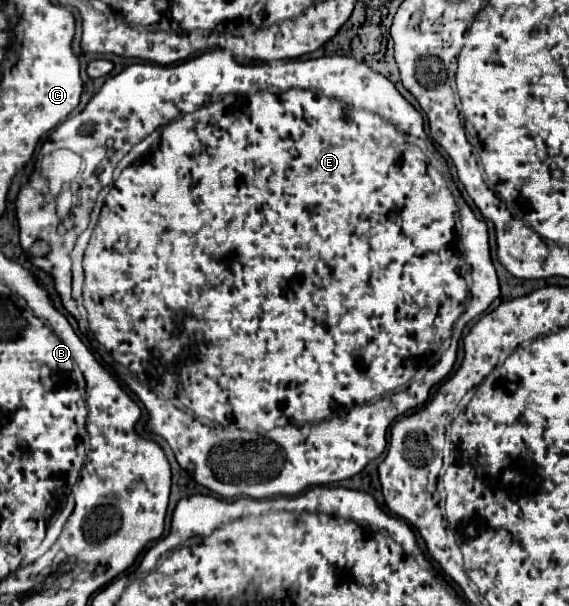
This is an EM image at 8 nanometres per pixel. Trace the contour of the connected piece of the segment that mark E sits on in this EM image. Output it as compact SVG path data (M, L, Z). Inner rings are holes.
M216 48L216 49L215 49L215 50L209 50L209 51L206 51L206 52L202 52L202 54L198 54L198 56L194 56L194 58L190 58L190 60L186 60L186 62L178 62L178 64L170 64L170 66L158 66L158 64L155 64L155 63L151 63L151 62L146 62L146 64L132 64L132 66L128 66L128 68L124 68L124 70L122 70L122 72L120 72L120 74L116 74L116 76L112 76L112 78L108 78L108 80L106 80L106 82L104 82L104 86L102 86L102 88L100 88L100 92L98 92L98 94L96 94L96 96L94 96L94 98L92 98L92 100L90 100L90 102L88 102L88 106L86 106L86 108L84 108L84 110L82 110L82 112L80 112L80 114L76 114L76 116L72 116L72 118L68 118L68 120L66 120L66 122L64 122L64 124L78 124L78 130L74 130L74 132L72 132L72 136L64 136L64 140L60 140L60 136L58 136L58 138L56 138L56 140L54 140L54 146L56 146L56 148L68 148L68 150L74 150L74 148L94 148L94 146L106 146L106 144L108 144L108 146L110 146L110 150L114 150L114 152L116 152L116 154L118 154L118 156L124 156L124 152L128 152L128 150L130 150L130 148L132 148L132 146L134 146L134 144L136 144L136 145L135 145L135 146L134 146L134 147L133 147L133 148L132 148L132 150L131 150L131 151L130 151L130 152L129 152L129 153L128 153L128 154L127 154L127 155L126 155L126 156L125 156L125 157L124 157L124 158L123 158L123 159L122 159L122 160L121 160L121 161L120 161L120 163L119 163L119 164L118 164L118 166L117 166L117 168L116 168L116 169L115 169L115 171L114 171L114 175L120 175L120 174L121 174L121 172L122 172L122 171L123 171L123 170L124 170L124 168L125 168L125 167L126 167L126 166L128 166L128 168L126 168L126 170L124 170L124 172L122 172L122 176L120 176L120 178L118 178L118 180L116 180L116 182L114 182L114 186L112 186L112 190L110 190L110 192L109 192L109 191L108 191L108 190L107 190L107 191L102 191L102 192L101 192L101 193L100 193L100 195L99 195L99 196L98 196L98 198L97 198L97 200L96 200L96 204L95 204L95 207L94 207L94 209L93 209L93 213L92 213L92 214L91 214L91 223L90 223L90 225L89 225L89 227L88 227L88 228L87 228L87 229L86 229L86 230L85 230L85 231L84 231L84 232L83 232L83 233L82 233L82 234L81 234L81 235L80 235L80 236L79 236L79 237L78 237L78 234L76 234L76 232L80 232L80 230L76 230L76 228L74 228L74 226L70 226L70 218L66 218L66 220L60 220L60 218L58 218L58 214L56 214L56 212L54 212L54 206L46 206L46 208L42 208L42 200L46 200L46 198L44 198L44 194L43 194L43 190L44 190L44 187L45 187L45 184L44 184L44 181L43 181L43 180L42 180L42 179L43 179L43 178L42 178L42 177L41 177L41 176L40 176L40 175L39 175L39 174L38 174L38 173L40 173L40 163L39 163L39 161L38 161L38 162L37 162L37 164L36 164L36 165L35 165L35 170L34 170L34 172L33 172L33 174L32 174L32 180L30 180L30 184L28 184L28 186L24 186L24 188L22 188L22 190L20 190L20 194L18 194L18 200L16 200L16 216L18 216L18 226L20 226L20 246L22 246L22 248L24 248L24 252L26 252L26 254L28 254L28 258L30 258L30 262L32 262L32 264L34 264L34 266L38 266L38 268L42 268L42 270L46 270L46 272L48 272L48 274L52 274L52 276L54 276L54 282L56 282L56 286L58 286L58 294L60 294L60 298L62 298L62 304L64 304L64 308L66 308L66 310L68 310L68 312L70 312L70 314L72 314L72 316L74 316L74 318L76 318L76 320L78 320L78 324L80 324L80 330L82 330L82 332L86 332L86 334L90 334L90 330L92 330L92 332L94 332L94 336L96 336L96 340L98 340L98 342L100 342L100 344L102 344L102 346L104 346L104 348L106 348L106 350L108 350L108 352L110 352L110 354L112 354L112 356L114 356L114 360L116 360L116 362L118 362L118 364L120 364L120 366L124 366L124 368L128 368L128 370L130 370L130 374L134 374L134 376L136 376L136 378L138 378L138 380L140 380L140 382L142 382L142 384L146 384L146 386L150 386L150 388L152 388L152 390L154 390L154 392L150 392L150 388L142 388L142 384L138 384L138 380L134 380L134 376L130 376L130 374L126 374L126 376L124 376L124 382L126 382L126 384L128 384L128 386L130 386L130 390L132 390L132 392L134 392L134 394L136 394L136 396L138 396L138 398L140 398L140 400L142 400L142 404L144 404L144 406L146 406L146 408L148 408L148 414L150 414L150 420L148 420L148 428L150 428L150 430L152 430L152 432L154 432L154 434L158 434L158 436L162 436L162 438L164 438L164 440L166 440L166 442L168 442L168 444L170 444L170 448L172 448L172 450L174 450L174 456L176 456L176 460L178 460L178 464L180 464L180 466L182 466L182 468L184 468L184 470L186 470L186 472L188 472L188 474L190 474L190 476L192 476L192 478L194 478L194 480L196 480L196 482L198 482L198 484L202 484L202 486L206 486L206 488L208 488L208 490L209 490L209 491L211 491L211 492L212 492L212 493L213 493L213 494L214 494L214 495L216 495L216 496L218 496L218 497L220 497L220 498L222 498L222 499L234 499L234 498L237 498L237 497L241 497L241 496L250 496L250 498L255 498L255 499L263 499L263 498L272 498L272 496L296 496L296 494L300 494L300 492L302 492L302 490L306 490L306 488L310 488L310 486L320 486L320 484L330 484L330 482L338 482L338 480L344 480L344 478L350 478L350 476L354 476L354 474L358 474L358 472L360 472L360 470L362 470L362 468L364 468L364 466L366 466L366 464L368 464L368 462L370 462L370 460L374 460L374 458L376 458L376 456L380 456L380 454L382 454L382 450L384 450L384 448L386 448L386 430L388 430L388 426L390 426L390 424L392 424L392 422L394 422L394 418L398 418L398 416L404 416L404 414L406 414L406 412L410 412L410 410L412 410L412 408L416 408L416 406L418 406L418 404L424 404L424 402L426 402L426 400L428 400L428 394L430 394L430 388L432 388L432 386L434 386L434 384L436 384L436 382L440 382L440 380L442 380L442 378L446 378L446 376L448 376L448 374L450 374L450 370L452 370L452 366L454 366L454 360L456 360L456 348L458 348L458 338L456 338L456 336L454 336L454 334L452 334L452 326L454 326L454 322L458 322L458 326L460 326L460 324L462 324L462 320L460 320L460 316L462 316L462 312L464 312L464 300L466 300L466 280L464 280L464 270L466 270L466 264L464 264L464 260L468 260L468 264L470 264L470 268L472 268L472 274L474 274L474 316L478 316L478 314L482 314L482 312L486 312L486 308L488 308L488 306L490 306L490 304L492 304L492 302L494 302L494 300L496 300L496 298L498 298L498 296L500 296L500 286L498 286L498 280L496 280L496 270L494 270L494 266L492 266L492 260L490 260L490 246L488 246L488 228L486 228L486 222L484 222L484 220L478 220L478 218L476 218L476 214L474 214L474 212L472 212L472 210L470 210L470 206L468 206L468 204L466 204L466 202L464 202L464 200L454 200L454 196L452 196L452 192L450 192L450 191L451 191L451 189L452 189L452 188L453 188L453 187L448 187L448 182L447 182L447 178L448 178L448 179L452 179L452 176L451 176L451 173L450 173L450 170L449 170L449 167L448 167L448 165L447 165L447 162L446 162L446 160L445 160L445 158L444 158L444 157L443 157L443 156L442 156L442 155L441 155L441 154L440 154L440 153L439 153L439 152L438 152L438 151L437 151L437 150L436 150L436 149L435 149L435 147L434 147L434 145L433 145L433 143L431 143L431 141L430 141L430 138L429 138L429 137L428 137L428 136L426 136L426 132L424 132L424 126L422 126L422 124L424 124L424 120L422 120L422 116L420 116L420 112L418 112L418 110L416 110L416 108L414 108L414 106L412 106L412 104L410 104L410 102L406 102L406 100L404 100L404 98L402 98L402 94L400 94L400 92L398 92L398 90L396 90L396 88L394 88L394 84L392 84L392 82L390 82L390 80L388 80L388 78L384 78L384 76L382 76L382 74L378 74L378 72L372 72L372 70L370 70L370 68L368 68L368 66L366 66L366 64L360 64L360 62L356 62L356 60L354 60L354 58L350 58L350 56L344 56L344 55L338 55L338 54L335 54L335 55L332 55L332 56L331 56L331 55L326 55L326 56L322 56L322 58L316 58L316 59L308 59L308 60L302 60L302 59L294 59L294 60L292 60L292 61L291 61L291 60L279 60L279 61L274 61L274 62L267 62L267 63L256 63L256 62L255 62L255 64L248 64L248 66L246 66L246 64L238 64L238 62L236 62L236 60L234 60L234 58L233 58L233 56L231 56L231 55L230 55L230 54L229 54L229 53L228 53L228 52L226 52L226 51L225 51L225 50L222 50L222 49L220 49L220 48ZM460 216L462 216L462 246L464 246L464 258L462 258L462 252L460 252L460 240L458 240L458 232L460 232L460 230L458 230L458 228L460 228ZM36 240L40 240L40 242L44 242L44 244L46 244L46 252L44 252L44 254L36 254L36 252L34 252L34 244L36 244ZM450 336L452 336L452 344L450 344L450 348L448 348L448 350L444 350L444 354L440 354L440 358L438 358L438 360L436 360L436 362L434 362L434 356L436 356L436 354L438 354L438 350L440 350L440 346L442 346L442 342L444 342L444 340L446 340L446 338L450 338ZM234 428L238 428L238 429L239 429L239 431L242 431L242 433L244 433L244 434L245 434L245 433L246 433L246 437L244 437L244 434L234 434L234 433L233 433L233 432L234 432ZM274 428L278 428L278 436L260 436L260 434L264 434L264 432L270 432L270 430L274 430ZM250 432L256 432L256 434L258 434L258 436L260 436L260 438L247 438L247 437L248 437L248 436L247 436L247 434L248 434L248 433L250 433Z

